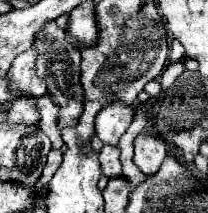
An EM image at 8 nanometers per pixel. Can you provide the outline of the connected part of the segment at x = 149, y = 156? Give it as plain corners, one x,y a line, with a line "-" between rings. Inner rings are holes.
143,130
135,138
135,156
133,162
139,166
145,174
157,174
163,160
167,156
167,146
163,140
159,140
151,130

